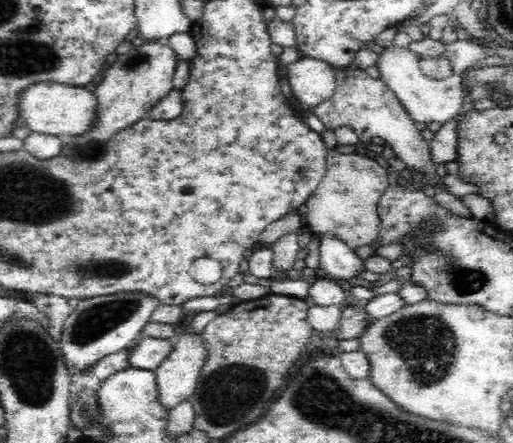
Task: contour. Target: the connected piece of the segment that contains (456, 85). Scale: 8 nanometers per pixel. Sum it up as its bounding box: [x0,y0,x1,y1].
[375,31,465,126]

